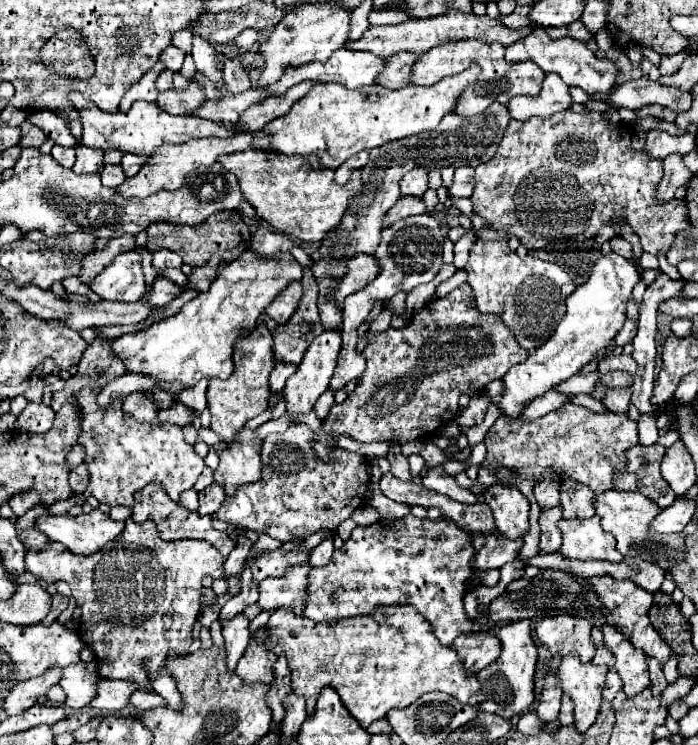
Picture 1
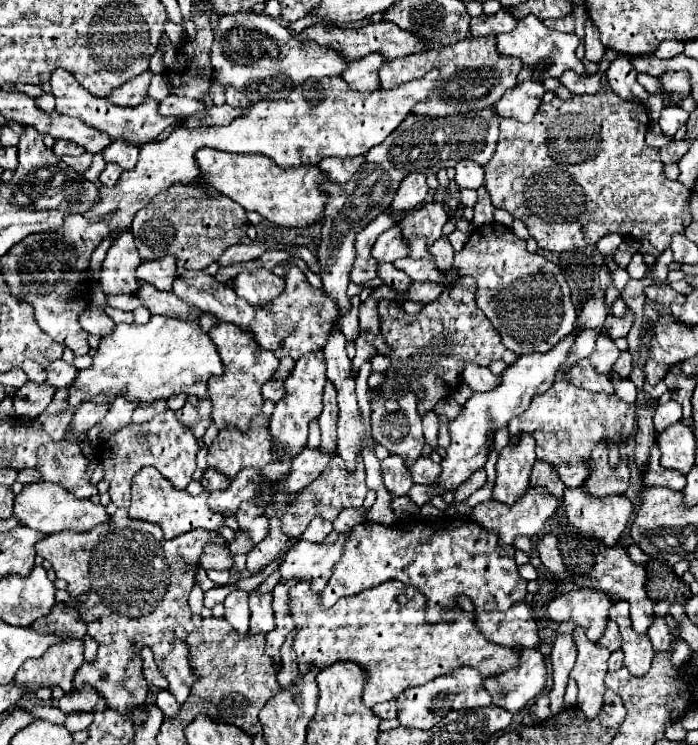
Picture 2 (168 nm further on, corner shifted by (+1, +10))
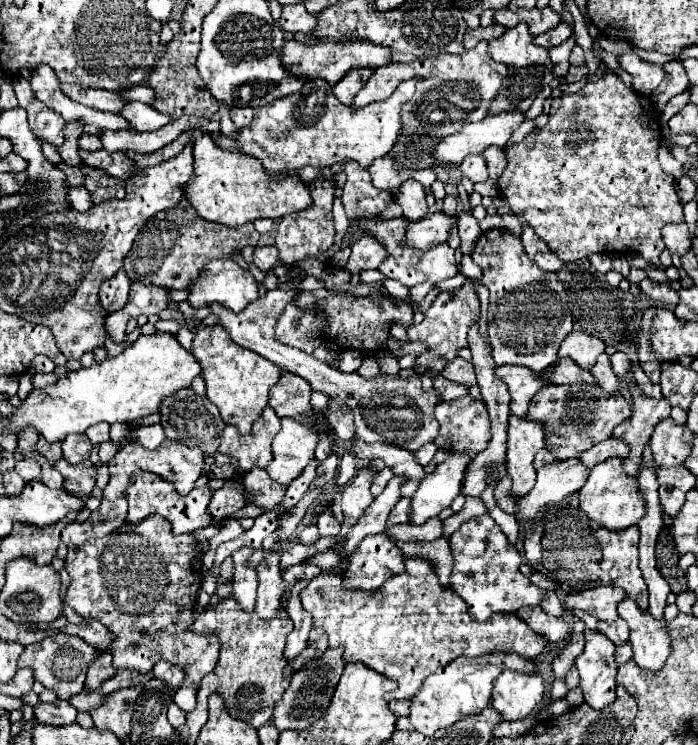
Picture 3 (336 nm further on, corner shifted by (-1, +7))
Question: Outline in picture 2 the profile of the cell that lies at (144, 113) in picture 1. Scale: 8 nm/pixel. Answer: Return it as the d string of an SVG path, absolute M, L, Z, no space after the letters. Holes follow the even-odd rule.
M55 69L51 73L51 93L55 97L55 111L59 115L67 115L67 117L75 117L75 119L81 119L85 125L89 127L95 127L107 135L111 135L113 139L123 139L125 143L129 145L143 145L147 141L153 141L159 133L163 133L169 125L181 125L179 119L169 119L169 117L161 117L157 113L157 107L159 103L153 101L153 99L145 99L145 103L141 103L139 107L117 107L113 103L109 103L107 99L101 99L101 97L95 97L91 95L87 89L83 89L75 77L71 73L67 73L65 69Z

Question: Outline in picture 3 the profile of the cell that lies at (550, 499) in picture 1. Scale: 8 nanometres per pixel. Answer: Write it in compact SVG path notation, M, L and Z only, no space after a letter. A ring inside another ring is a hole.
M609 438L609 440L605 440L605 442L593 446L591 450L581 452L581 454L579 454L579 462L581 462L585 468L593 468L595 464L599 464L599 462L611 458L611 456L623 458L627 452L629 452L629 448L627 448L621 440Z

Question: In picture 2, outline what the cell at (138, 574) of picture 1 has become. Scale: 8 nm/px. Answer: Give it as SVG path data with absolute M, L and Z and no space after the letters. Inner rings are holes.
M117 509L111 515L111 521L107 521L107 525L97 525L95 529L91 529L91 533L55 533L35 545L37 555L41 555L53 565L53 571L59 579L67 581L71 601L79 599L81 593L87 595L81 617L87 623L89 635L99 643L99 651L95 663L83 663L83 667L75 674L75 689L83 687L85 683L91 683L105 697L108 708L121 714L131 702L143 704L148 692L145 688L146 680L142 676L142 660L139 653L143 647L149 647L155 655L157 667L169 681L169 691L175 695L177 703L185 703L185 699L191 693L191 685L199 679L199 675L195 673L195 669L191 669L187 643L177 639L173 633L177 627L185 627L187 631L193 629L187 597L195 583L195 573L203 545L209 541L227 543L217 533L209 533L205 529L195 529L171 541L165 541L159 525L143 519L129 519L127 509Z

